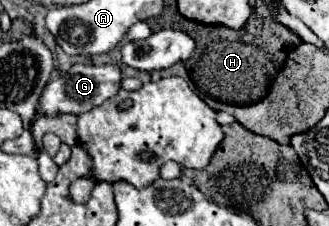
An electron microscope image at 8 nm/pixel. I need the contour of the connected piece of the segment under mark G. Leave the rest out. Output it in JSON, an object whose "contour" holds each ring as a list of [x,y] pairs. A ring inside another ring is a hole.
{"contour":[[[73,64],[69,72],[63,72],[59,78],[51,80],[41,98],[37,112],[41,116],[57,116],[57,114],[83,114],[93,110],[95,106],[103,104],[107,98],[115,96],[121,88],[121,70],[119,66],[105,64],[105,66],[87,66],[87,64]]]}

